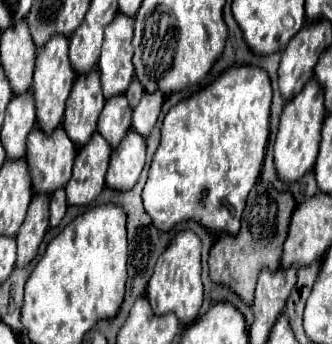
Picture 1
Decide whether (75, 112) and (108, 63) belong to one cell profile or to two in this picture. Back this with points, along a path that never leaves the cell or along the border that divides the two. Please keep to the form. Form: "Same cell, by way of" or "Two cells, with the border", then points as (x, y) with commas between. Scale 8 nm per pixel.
Two cells, with the border (96, 69), (98, 69), (98, 75), (100, 75), (103, 96), (105, 97), (106, 101)

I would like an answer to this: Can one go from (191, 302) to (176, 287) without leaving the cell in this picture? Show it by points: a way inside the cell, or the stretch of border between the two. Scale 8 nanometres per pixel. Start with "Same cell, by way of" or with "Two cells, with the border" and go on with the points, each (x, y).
Same cell, by way of (179, 294)

